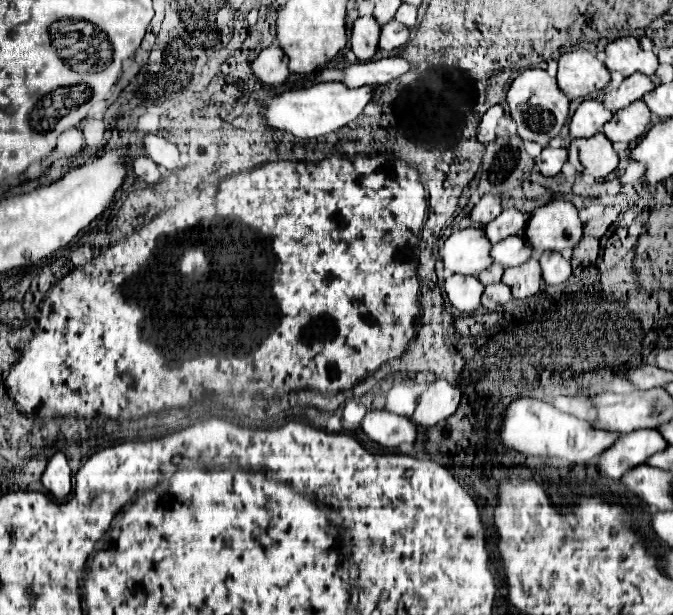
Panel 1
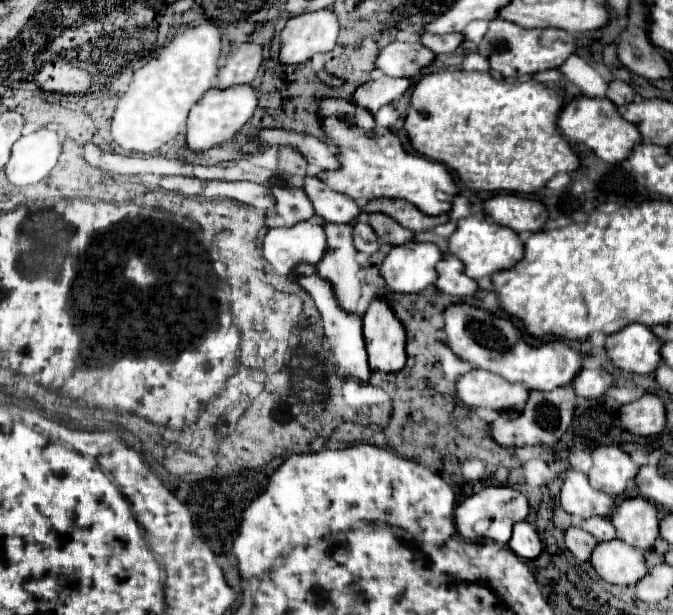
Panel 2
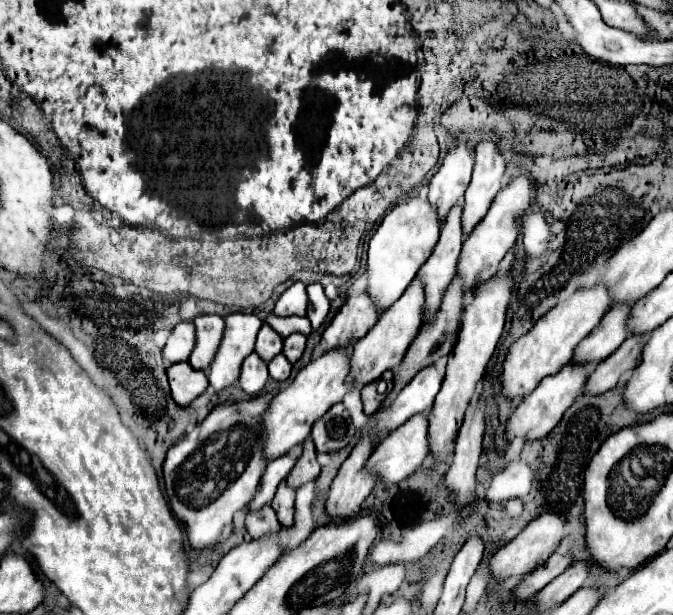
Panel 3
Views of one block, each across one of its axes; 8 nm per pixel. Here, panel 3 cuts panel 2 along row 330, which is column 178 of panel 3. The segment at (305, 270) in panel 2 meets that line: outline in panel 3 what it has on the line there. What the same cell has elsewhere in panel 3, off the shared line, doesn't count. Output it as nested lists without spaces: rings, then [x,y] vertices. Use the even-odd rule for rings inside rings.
[[[180,322],[180,324],[172,330],[172,334],[170,334],[170,338],[168,338],[168,342],[166,342],[162,354],[164,354],[164,358],[170,360],[172,364],[176,364],[176,362],[186,362],[188,356],[190,356],[190,352],[194,350],[194,342],[196,342],[194,324],[192,324],[192,322]]]

